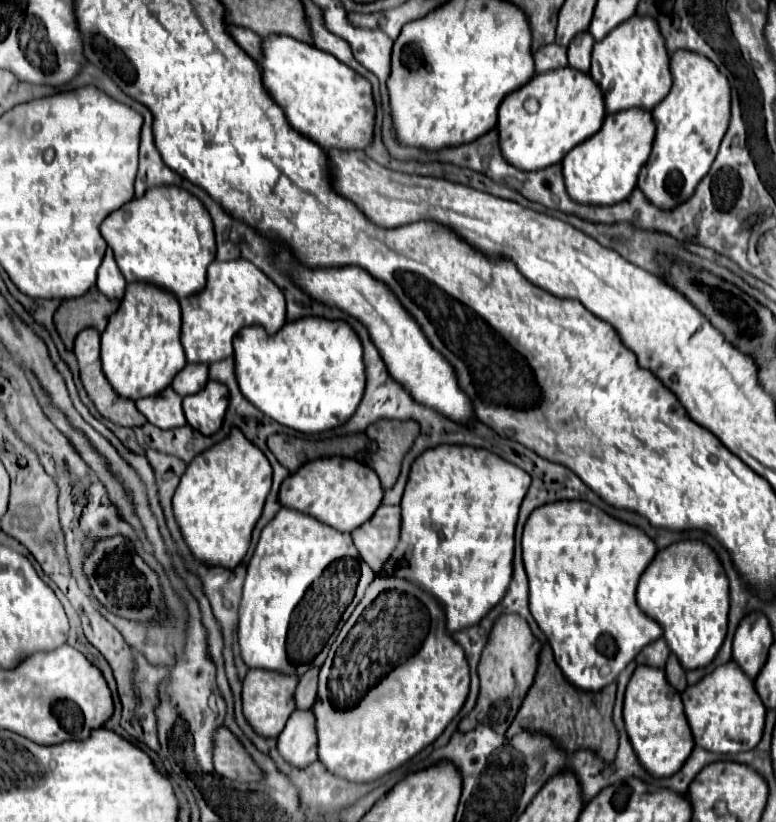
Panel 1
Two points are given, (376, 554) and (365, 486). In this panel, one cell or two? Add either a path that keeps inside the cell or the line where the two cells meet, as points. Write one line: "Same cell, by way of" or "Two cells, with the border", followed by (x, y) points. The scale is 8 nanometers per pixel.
Two cells, with the border (352, 534), (354, 529), (368, 521), (378, 510), (378, 507), (383, 504)

